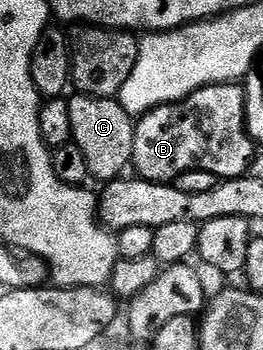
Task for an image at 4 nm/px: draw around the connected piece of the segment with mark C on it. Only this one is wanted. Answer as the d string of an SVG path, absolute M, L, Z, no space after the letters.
M74 94L69 99L71 109L71 133L73 142L83 149L87 165L91 165L93 179L112 181L120 179L130 170L135 145L134 116L128 115L116 98L104 99L95 95Z

